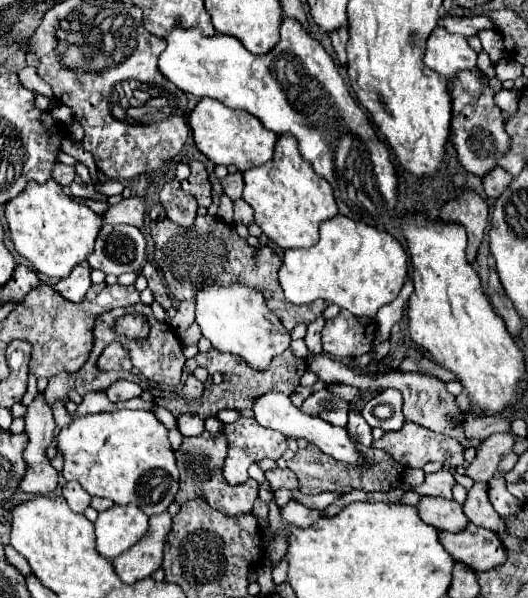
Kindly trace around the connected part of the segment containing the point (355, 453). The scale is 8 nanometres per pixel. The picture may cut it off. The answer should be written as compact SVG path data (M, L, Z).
M261 394L261 398L255 398L253 402L253 416L255 420L265 426L265 428L271 428L271 430L279 430L283 432L285 436L289 438L305 438L307 442L315 444L321 452L329 454L331 458L335 458L337 462L343 462L343 464L349 464L349 466L361 466L361 468L369 468L373 462L369 462L359 450L357 446L351 442L351 438L347 436L345 428L339 428L339 426L333 426L329 422L323 422L321 418L315 418L315 416L309 416L309 414L303 414L299 408L295 408L289 400L289 396L285 394Z

